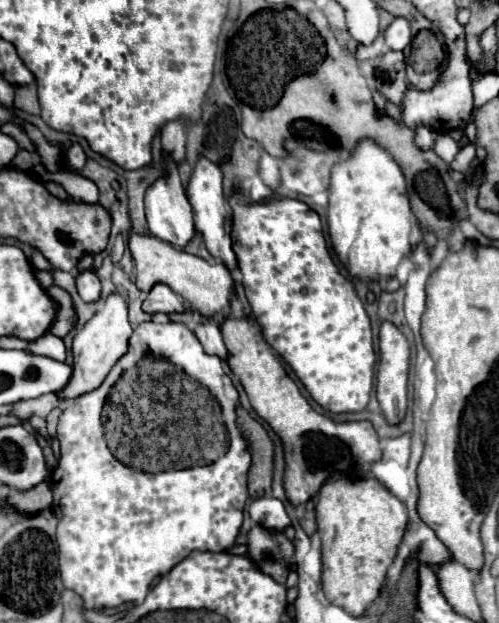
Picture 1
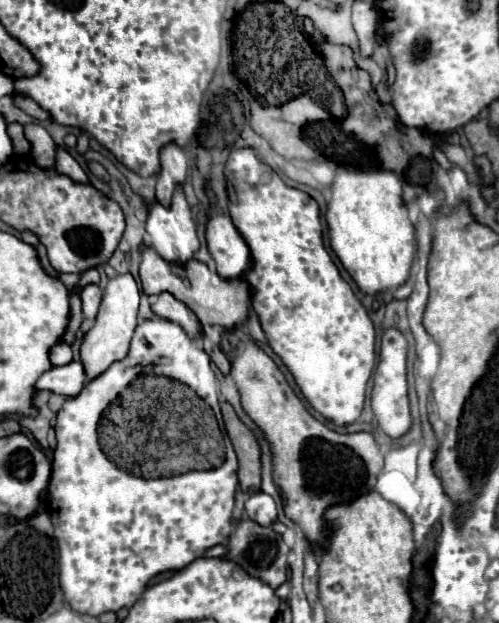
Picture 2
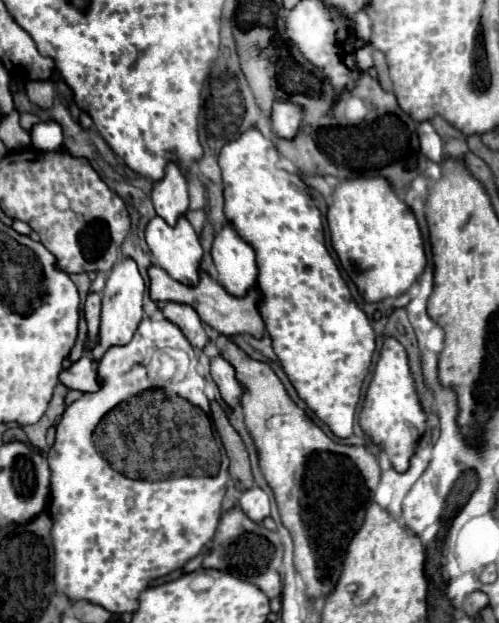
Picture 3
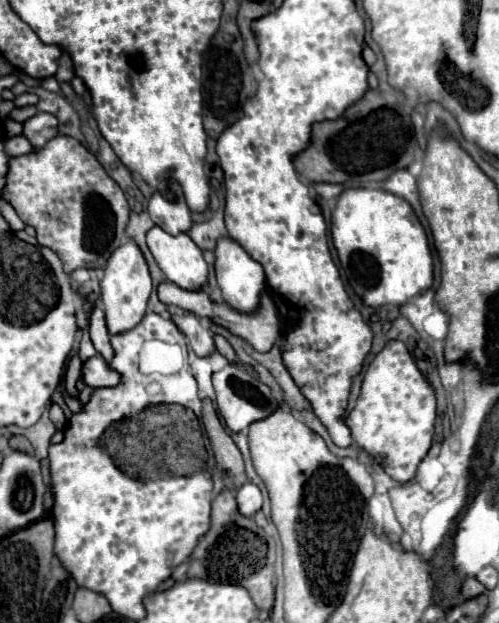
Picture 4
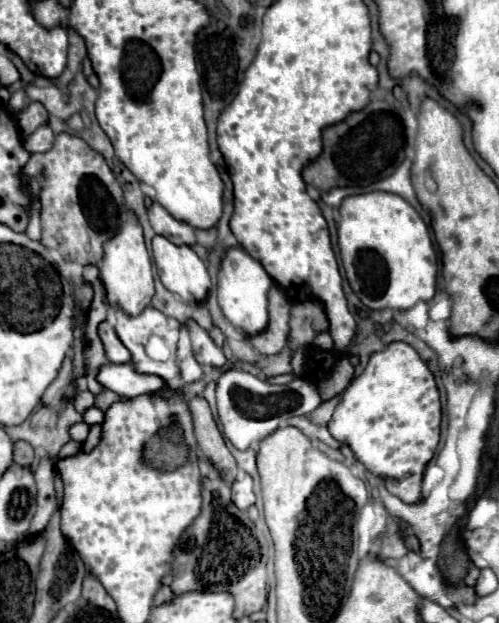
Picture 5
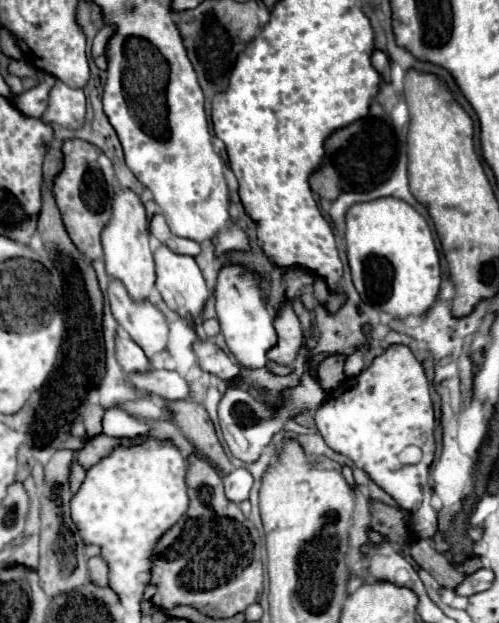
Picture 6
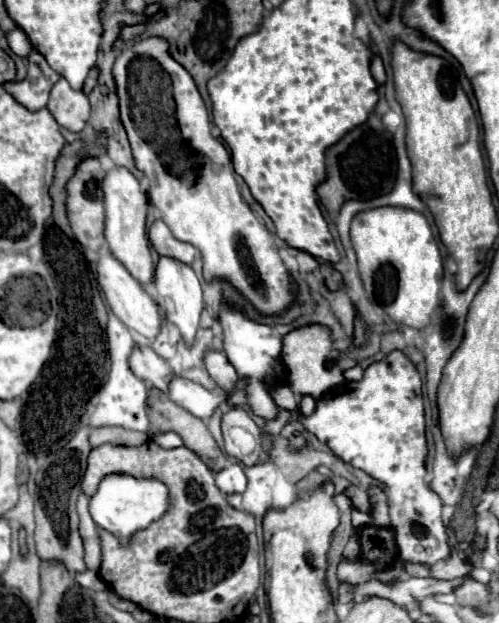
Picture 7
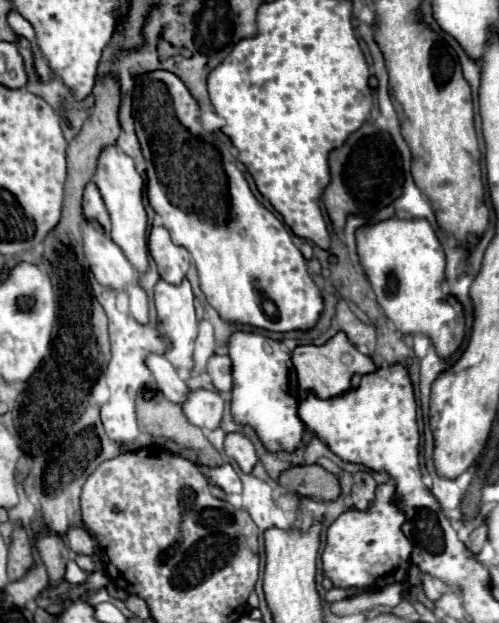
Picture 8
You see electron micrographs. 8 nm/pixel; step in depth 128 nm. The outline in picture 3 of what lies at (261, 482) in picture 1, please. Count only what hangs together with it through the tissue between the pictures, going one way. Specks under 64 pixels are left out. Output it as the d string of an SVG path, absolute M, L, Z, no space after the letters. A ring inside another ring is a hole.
M212 402L210 404L212 408L212 420L214 420L214 426L216 426L216 432L220 434L222 438L222 444L224 444L224 450L230 458L230 478L242 488L242 490L248 490L252 486L252 472L250 472L250 460L248 460L248 452L242 444L242 438L238 436L238 432L230 426L224 410L220 408L218 402Z

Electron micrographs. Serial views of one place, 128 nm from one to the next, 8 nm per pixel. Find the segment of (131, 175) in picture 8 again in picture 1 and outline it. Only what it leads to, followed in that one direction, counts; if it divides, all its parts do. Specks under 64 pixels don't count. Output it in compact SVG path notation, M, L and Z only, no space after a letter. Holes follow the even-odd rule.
M112 292L106 300L104 306L94 314L90 322L78 330L74 336L72 344L72 356L74 356L74 374L72 380L68 382L68 388L64 392L58 392L64 400L76 398L84 392L90 392L102 384L102 380L108 376L110 368L128 352L128 338L132 334L132 326L128 322L128 300L126 294L122 292Z

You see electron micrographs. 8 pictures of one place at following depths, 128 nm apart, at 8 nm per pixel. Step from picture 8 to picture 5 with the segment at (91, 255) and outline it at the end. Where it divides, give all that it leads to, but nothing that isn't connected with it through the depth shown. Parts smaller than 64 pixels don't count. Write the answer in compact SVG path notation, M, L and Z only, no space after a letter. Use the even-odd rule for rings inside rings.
M148 306L138 316L130 316L124 310L116 308L116 334L120 336L122 344L132 352L132 364L138 372L152 372L164 376L166 382L178 376L178 366L174 358L166 362L154 362L148 358L144 348L152 334L164 338L168 346L176 346L178 330L170 328L168 318L162 312Z

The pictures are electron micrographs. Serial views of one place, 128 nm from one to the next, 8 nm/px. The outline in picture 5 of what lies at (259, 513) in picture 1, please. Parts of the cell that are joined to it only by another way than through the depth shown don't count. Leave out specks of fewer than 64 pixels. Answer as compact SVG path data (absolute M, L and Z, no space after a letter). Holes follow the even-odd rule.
M240 474L232 484L232 502L240 510L246 510L248 506L254 504L254 500L256 500L256 496L252 492L252 478L248 474Z

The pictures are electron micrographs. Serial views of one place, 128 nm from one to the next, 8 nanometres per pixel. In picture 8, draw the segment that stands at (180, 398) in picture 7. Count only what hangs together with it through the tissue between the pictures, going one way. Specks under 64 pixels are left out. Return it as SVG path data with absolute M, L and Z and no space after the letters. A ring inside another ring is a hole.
M192 390L188 400L182 404L182 410L194 426L202 430L216 430L224 412L224 396L208 390Z

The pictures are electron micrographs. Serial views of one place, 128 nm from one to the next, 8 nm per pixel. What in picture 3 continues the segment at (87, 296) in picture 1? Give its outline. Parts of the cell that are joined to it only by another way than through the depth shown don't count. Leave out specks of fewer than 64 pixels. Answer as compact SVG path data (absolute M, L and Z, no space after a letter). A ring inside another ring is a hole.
M88 294L84 304L84 316L88 322L90 340L98 342L98 332L100 332L100 296L98 294Z

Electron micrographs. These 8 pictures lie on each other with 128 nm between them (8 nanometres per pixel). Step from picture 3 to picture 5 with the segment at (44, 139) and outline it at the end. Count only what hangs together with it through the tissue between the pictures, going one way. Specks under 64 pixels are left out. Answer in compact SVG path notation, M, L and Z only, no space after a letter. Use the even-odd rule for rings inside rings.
M32 102L28 104L20 114L18 114L18 126L22 130L22 134L32 134L40 124L48 122L48 112L40 102Z

